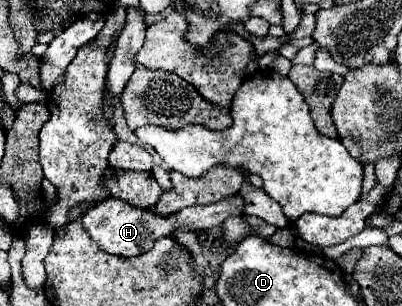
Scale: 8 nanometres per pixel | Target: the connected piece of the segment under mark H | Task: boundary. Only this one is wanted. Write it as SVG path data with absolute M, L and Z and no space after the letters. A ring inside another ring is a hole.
M108 197L108 201L102 201L100 205L94 205L86 211L86 215L82 217L82 225L104 251L118 257L138 257L142 253L148 253L156 239L168 237L176 221L168 221L168 217L156 217L146 209L138 209L122 199Z

